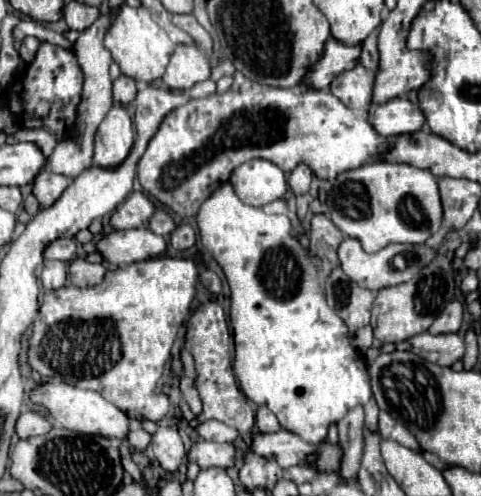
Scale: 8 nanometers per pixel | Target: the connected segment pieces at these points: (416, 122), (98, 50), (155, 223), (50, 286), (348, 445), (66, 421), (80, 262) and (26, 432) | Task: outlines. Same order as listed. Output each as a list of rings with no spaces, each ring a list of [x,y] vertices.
[[[395,97],[383,105],[377,105],[373,117],[373,125],[383,137],[415,133],[425,123],[423,111],[407,97]]]
[[[111,9],[109,13],[103,13],[73,43],[73,49],[75,49],[75,55],[77,55],[77,61],[79,61],[79,67],[83,71],[83,95],[81,95],[81,103],[77,107],[77,119],[75,119],[73,135],[69,139],[61,141],[55,147],[55,151],[49,155],[49,161],[47,161],[47,169],[49,171],[61,173],[61,175],[65,175],[69,179],[75,179],[79,173],[83,173],[85,169],[93,167],[93,145],[95,145],[97,127],[105,119],[105,113],[109,113],[109,109],[115,105],[113,93],[111,93],[111,77],[109,77],[111,53],[103,45],[103,37],[105,37],[107,29],[111,27],[113,13],[115,13],[115,9]]]
[[[157,211],[149,221],[149,229],[157,235],[169,235],[175,229],[175,221],[167,211]]]
[[[45,261],[43,273],[41,273],[41,283],[47,291],[63,287],[67,283],[67,263],[63,263],[63,261]]]
[[[357,405],[337,423],[339,427],[339,445],[343,447],[343,463],[339,475],[343,479],[357,477],[361,455],[363,455],[363,407]]]
[[[43,383],[31,393],[33,403],[43,405],[53,419],[63,423],[65,429],[83,433],[83,435],[101,435],[107,439],[125,439],[129,433],[129,417],[117,409],[113,403],[105,401],[101,393],[91,389],[79,389],[67,383]]]
[[[73,259],[69,265],[69,283],[75,287],[93,287],[99,285],[107,269],[103,265],[89,263],[85,259]]]
[[[25,411],[17,419],[17,435],[21,439],[35,437],[35,435],[45,435],[49,431],[51,431],[51,421],[39,411]]]

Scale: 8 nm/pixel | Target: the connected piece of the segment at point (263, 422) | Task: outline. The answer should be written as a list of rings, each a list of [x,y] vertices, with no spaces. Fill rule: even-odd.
[[[259,407],[259,409],[257,409],[255,421],[257,421],[257,429],[259,429],[261,433],[275,433],[275,431],[281,429],[277,417],[275,417],[267,407]]]

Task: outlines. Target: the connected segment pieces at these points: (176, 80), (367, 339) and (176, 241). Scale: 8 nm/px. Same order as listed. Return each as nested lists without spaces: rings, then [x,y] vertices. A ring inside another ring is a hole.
[[[177,45],[163,75],[163,83],[173,91],[187,91],[195,83],[207,81],[209,77],[211,67],[205,53],[193,45]]]
[[[371,327],[359,329],[359,331],[355,333],[355,337],[353,337],[353,345],[355,345],[359,351],[367,351],[367,349],[371,347],[371,343],[373,343],[373,331],[371,331]]]
[[[179,225],[173,233],[171,233],[171,245],[179,251],[185,251],[185,249],[191,249],[197,241],[197,233],[191,225]]]

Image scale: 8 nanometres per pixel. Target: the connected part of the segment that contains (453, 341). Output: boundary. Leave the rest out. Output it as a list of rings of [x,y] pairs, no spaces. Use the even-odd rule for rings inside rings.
[[[425,331],[409,339],[409,343],[411,343],[413,353],[441,367],[451,367],[455,361],[463,359],[463,353],[465,353],[465,343],[459,333],[447,333],[447,335],[433,337],[431,333]]]

